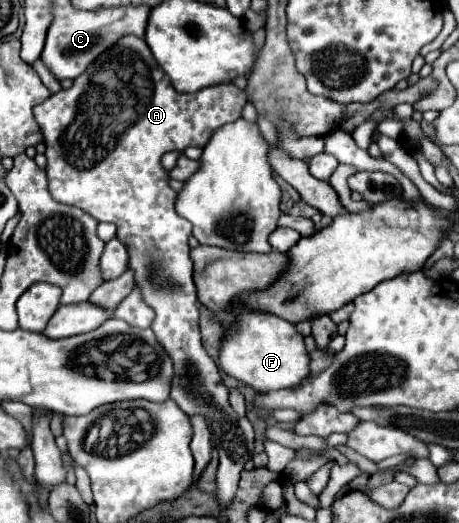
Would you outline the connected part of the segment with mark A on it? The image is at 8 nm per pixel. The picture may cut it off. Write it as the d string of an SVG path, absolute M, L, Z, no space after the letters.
M127 35L99 59L95 59L95 63L91 63L87 71L73 81L73 87L61 89L33 109L35 121L47 145L47 181L53 199L65 205L81 207L97 221L113 221L117 225L117 237L129 251L129 269L135 271L135 283L139 285L139 289L145 289L145 303L155 311L151 329L173 361L175 375L171 379L171 399L187 415L205 415L209 423L213 445L219 451L215 495L223 505L233 499L239 483L239 473L253 455L253 427L247 417L239 417L229 405L227 387L221 381L219 369L201 345L199 301L191 277L193 263L189 259L187 243L191 235L191 223L175 213L177 193L169 187L169 171L161 165L161 157L167 151L205 147L215 129L241 117L245 103L245 91L237 89L233 83L211 85L193 95L177 93L169 83L169 77L159 69L147 43L143 39Z

